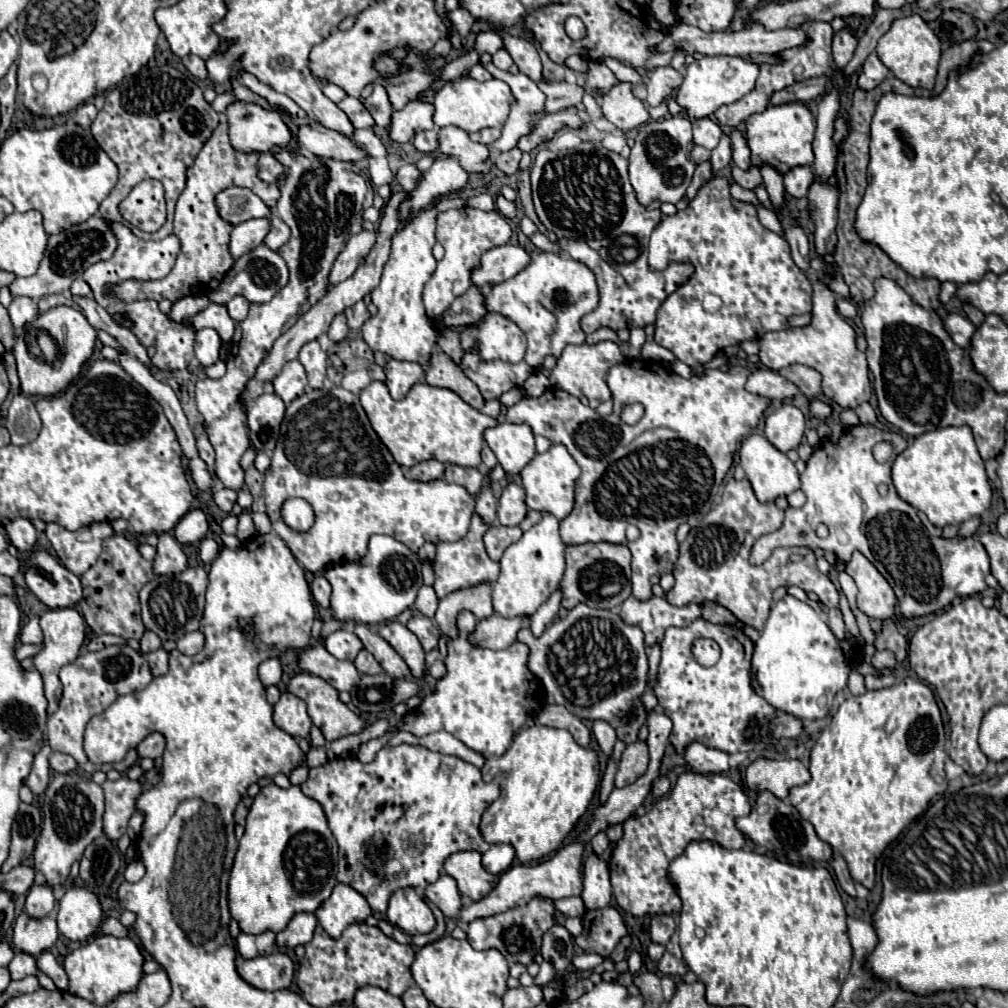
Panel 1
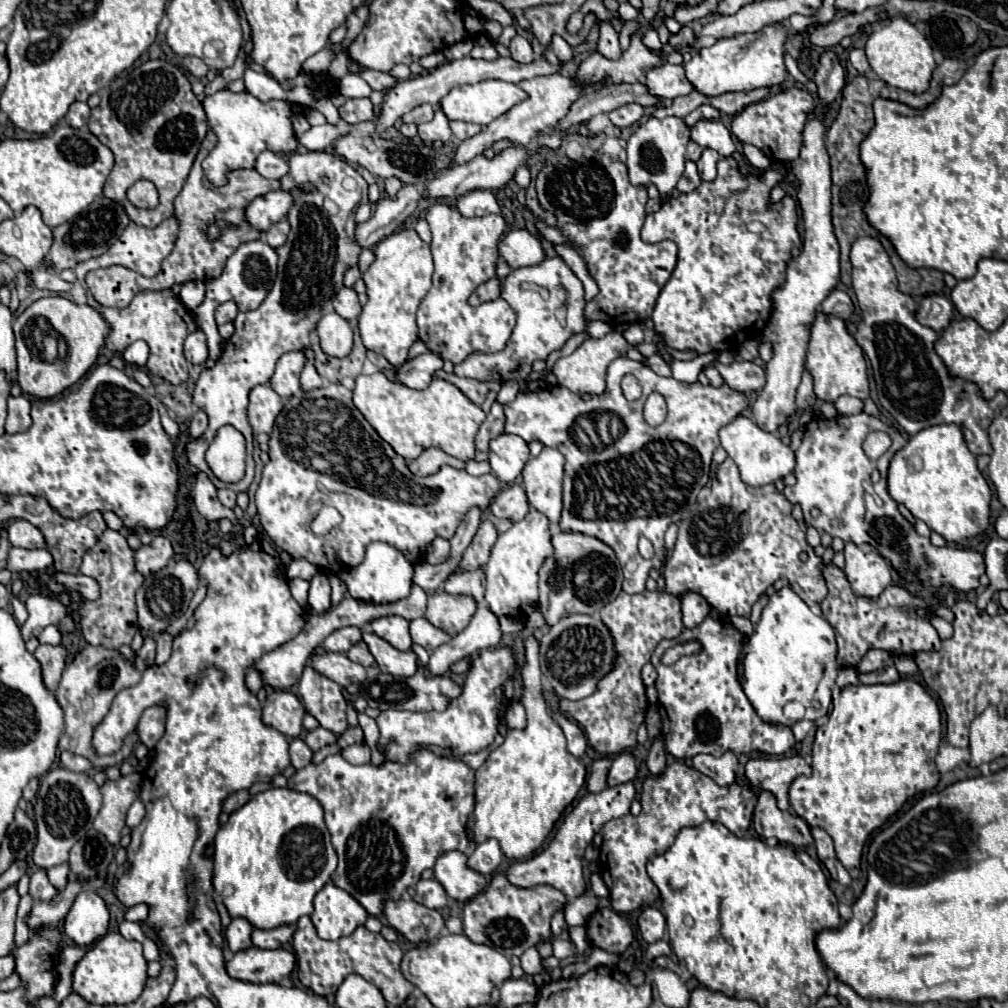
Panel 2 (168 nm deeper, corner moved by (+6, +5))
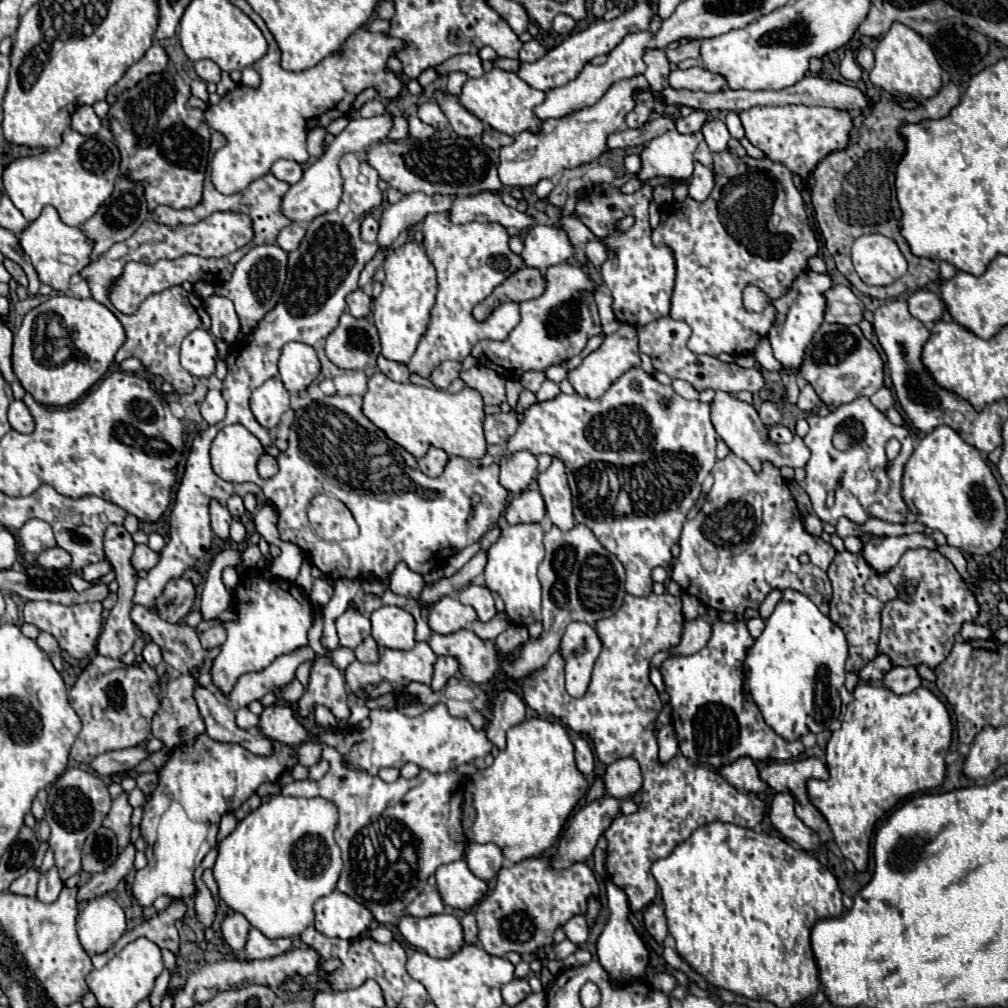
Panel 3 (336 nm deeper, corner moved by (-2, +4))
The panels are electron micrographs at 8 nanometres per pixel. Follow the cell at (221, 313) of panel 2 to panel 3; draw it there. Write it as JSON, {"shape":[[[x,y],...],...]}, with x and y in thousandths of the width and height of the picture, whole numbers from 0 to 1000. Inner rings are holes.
{"shape":[[[212,292],[204,298],[204,310],[210,315],[210,325],[208,325],[210,333],[224,337],[226,341],[234,339],[238,331],[238,317],[232,308],[232,302],[226,296]]]}

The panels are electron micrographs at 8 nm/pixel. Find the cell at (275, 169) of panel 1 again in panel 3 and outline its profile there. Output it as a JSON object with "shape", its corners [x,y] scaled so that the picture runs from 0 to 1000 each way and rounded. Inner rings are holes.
{"shape":[[[274,159],[268,169],[276,179],[282,179],[286,183],[294,183],[300,177],[300,165],[290,159]]]}

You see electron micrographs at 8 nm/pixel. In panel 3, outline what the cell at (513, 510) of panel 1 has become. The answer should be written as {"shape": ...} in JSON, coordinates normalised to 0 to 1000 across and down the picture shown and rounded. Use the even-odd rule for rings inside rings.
{"shape":[[[520,486],[512,490],[500,508],[500,514],[504,516],[504,520],[538,518],[540,512],[542,512],[540,496],[534,486]]]}

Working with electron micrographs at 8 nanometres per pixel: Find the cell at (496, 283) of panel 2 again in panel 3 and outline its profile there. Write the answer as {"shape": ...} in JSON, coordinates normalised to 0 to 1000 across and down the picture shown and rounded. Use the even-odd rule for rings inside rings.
{"shape":[[[518,264],[510,272],[506,272],[496,284],[490,286],[486,292],[486,298],[490,302],[500,302],[500,300],[520,300],[526,296],[532,296],[538,292],[542,280],[532,266]]]}

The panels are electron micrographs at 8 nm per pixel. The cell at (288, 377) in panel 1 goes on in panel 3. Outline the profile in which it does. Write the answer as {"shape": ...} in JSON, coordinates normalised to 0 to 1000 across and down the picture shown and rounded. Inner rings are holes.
{"shape":[[[286,339],[280,347],[276,363],[278,377],[286,389],[298,389],[306,385],[317,369],[313,347],[300,339]]]}

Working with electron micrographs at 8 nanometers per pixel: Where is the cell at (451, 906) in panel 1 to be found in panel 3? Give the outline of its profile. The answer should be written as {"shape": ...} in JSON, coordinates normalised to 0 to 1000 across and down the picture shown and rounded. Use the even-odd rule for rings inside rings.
{"shape":[[[425,883],[425,885],[417,885],[415,891],[411,891],[411,895],[403,903],[409,909],[429,909],[440,903],[440,895],[435,883]]]}

